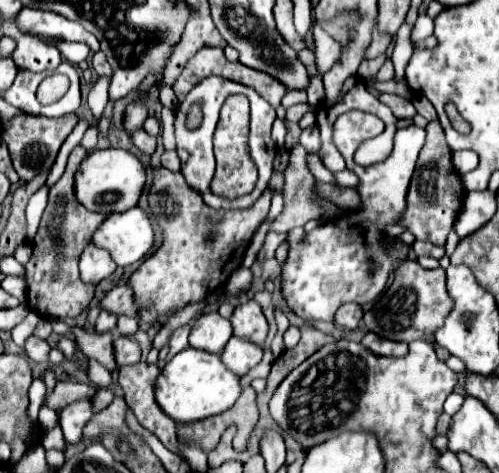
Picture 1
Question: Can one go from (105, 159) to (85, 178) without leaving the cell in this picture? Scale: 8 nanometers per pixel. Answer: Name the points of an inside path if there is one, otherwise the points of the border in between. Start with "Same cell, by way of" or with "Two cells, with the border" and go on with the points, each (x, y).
Same cell, by way of (96, 171)

